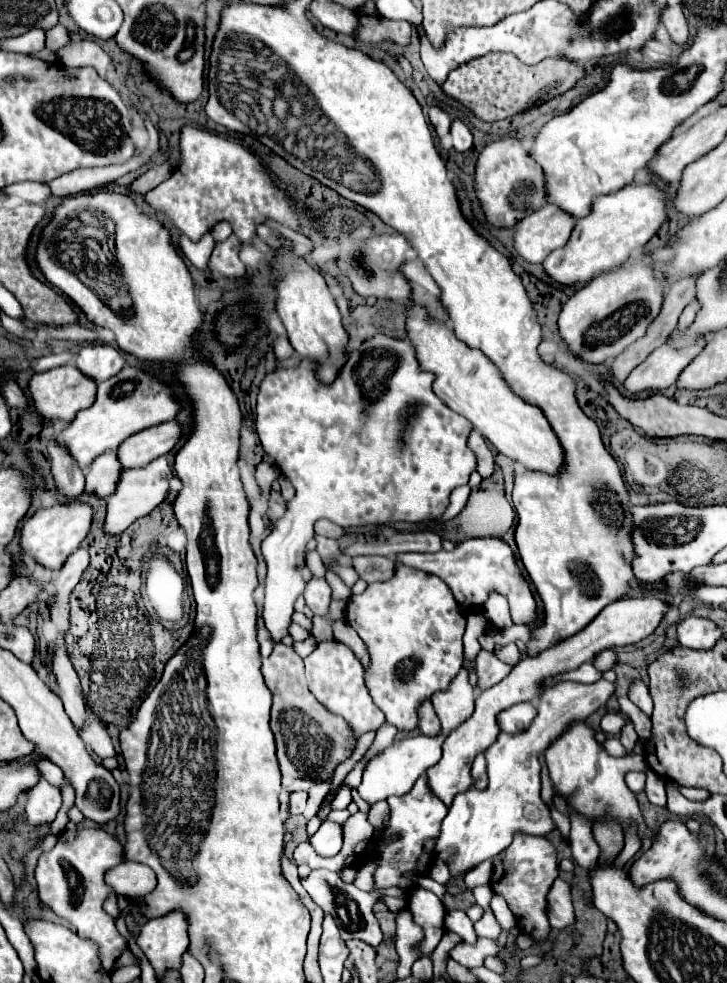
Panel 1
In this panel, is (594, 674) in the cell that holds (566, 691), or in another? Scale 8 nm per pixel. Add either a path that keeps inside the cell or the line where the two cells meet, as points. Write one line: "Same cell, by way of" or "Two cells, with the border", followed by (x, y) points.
Two cells, with the border (547, 686), (551, 687), (553, 684), (556, 684), (560, 681), (573, 681), (580, 682), (582, 684), (589, 684), (598, 682), (603, 677)

